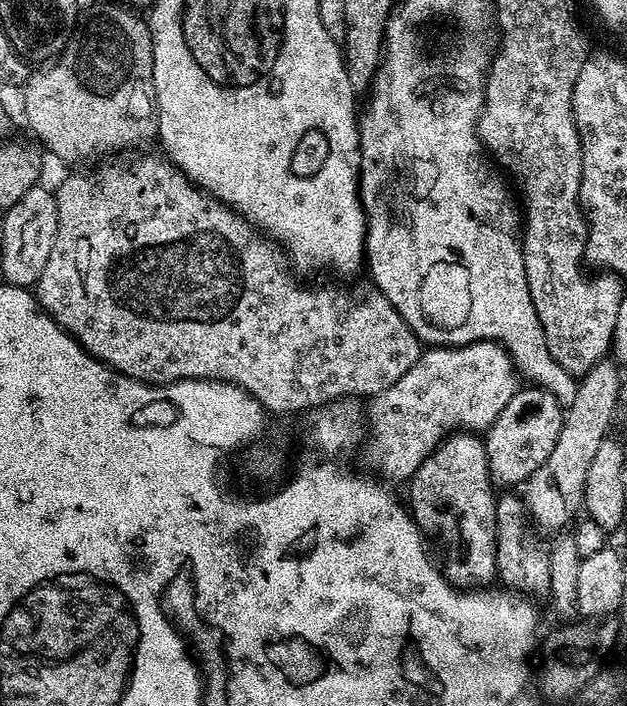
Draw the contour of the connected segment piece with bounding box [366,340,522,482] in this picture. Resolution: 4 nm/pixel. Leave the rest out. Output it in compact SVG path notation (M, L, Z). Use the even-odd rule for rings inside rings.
M479 340L473 344L457 344L455 346L432 346L427 350L421 351L418 362L414 362L414 366L410 366L410 370L406 370L406 374L402 374L402 378L398 378L398 382L394 382L394 386L390 386L390 390L382 390L377 396L371 397L369 404L372 405L367 405L366 428L368 433L366 445L368 444L369 462L381 472L379 475L385 481L411 481L412 475L422 466L425 458L444 441L445 436L455 434L461 430L473 434L480 434L487 430L496 421L498 414L502 414L502 409L506 406L506 402L510 402L510 398L514 398L514 394L521 387L521 384L521 377L518 375L516 367L513 366L511 358L508 357L508 351L500 344L497 344L495 340Z

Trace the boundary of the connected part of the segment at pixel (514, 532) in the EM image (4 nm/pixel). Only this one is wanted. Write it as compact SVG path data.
M512 494L501 495L496 501L496 574L499 583L513 593L529 598L547 597L550 590L549 549L540 548L539 542L532 537L534 528L523 499L519 495L508 495Z

